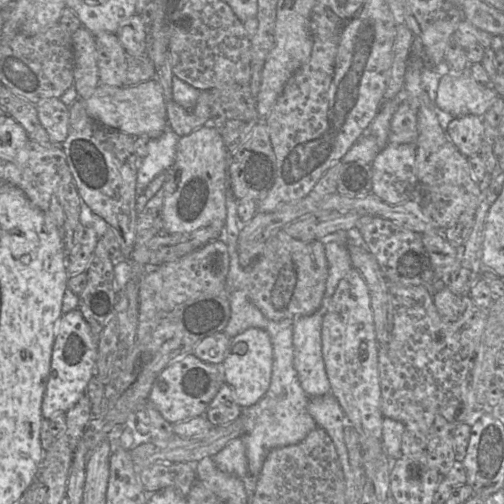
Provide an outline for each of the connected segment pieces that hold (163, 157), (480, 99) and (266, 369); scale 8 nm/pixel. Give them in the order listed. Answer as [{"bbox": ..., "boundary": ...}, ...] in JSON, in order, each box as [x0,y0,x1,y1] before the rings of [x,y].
[{"bbox":[137,125,178,196],"boundary":[[[170,125],[165,128],[161,136],[150,139],[147,156],[139,160],[138,163],[137,196],[142,194],[150,182],[160,173],[170,170],[175,161],[178,139]]]},{"bbox":[434,69,498,117],"boundary":[[[467,69],[440,77],[434,103],[452,117],[483,116],[498,96],[491,85],[478,84]]]},{"bbox":[221,328,273,408],"boundary":[[[249,328],[230,339],[228,354],[221,370],[223,381],[231,390],[234,402],[242,408],[257,403],[267,392],[272,375],[273,348],[269,334],[259,328]]]}]

